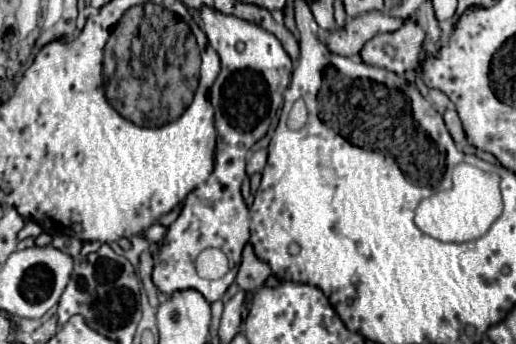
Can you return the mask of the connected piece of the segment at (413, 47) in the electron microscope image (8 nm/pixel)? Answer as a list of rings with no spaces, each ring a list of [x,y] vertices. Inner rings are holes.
[[[418,19],[408,21],[396,33],[378,33],[374,35],[360,51],[360,59],[370,65],[380,65],[384,69],[392,69],[394,73],[404,73],[406,69],[418,67],[424,59],[426,51],[422,49],[422,41],[426,31],[418,23]]]

